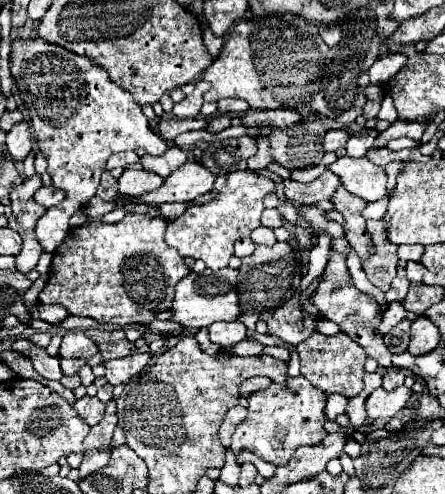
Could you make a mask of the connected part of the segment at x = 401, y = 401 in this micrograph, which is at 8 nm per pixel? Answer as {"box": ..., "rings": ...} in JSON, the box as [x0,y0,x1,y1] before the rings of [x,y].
{"box":[365,385,413,423],"rings":[[[401,385],[393,391],[385,391],[383,387],[379,387],[371,393],[371,397],[365,403],[367,405],[367,417],[377,421],[377,423],[389,421],[407,405],[411,395],[413,395],[413,391],[405,385]]]}

